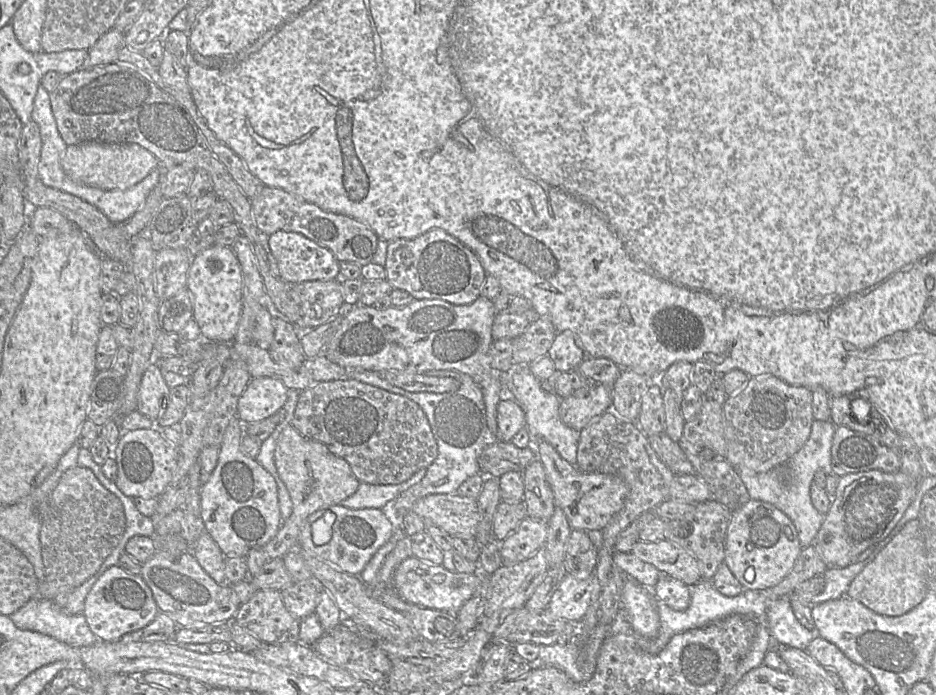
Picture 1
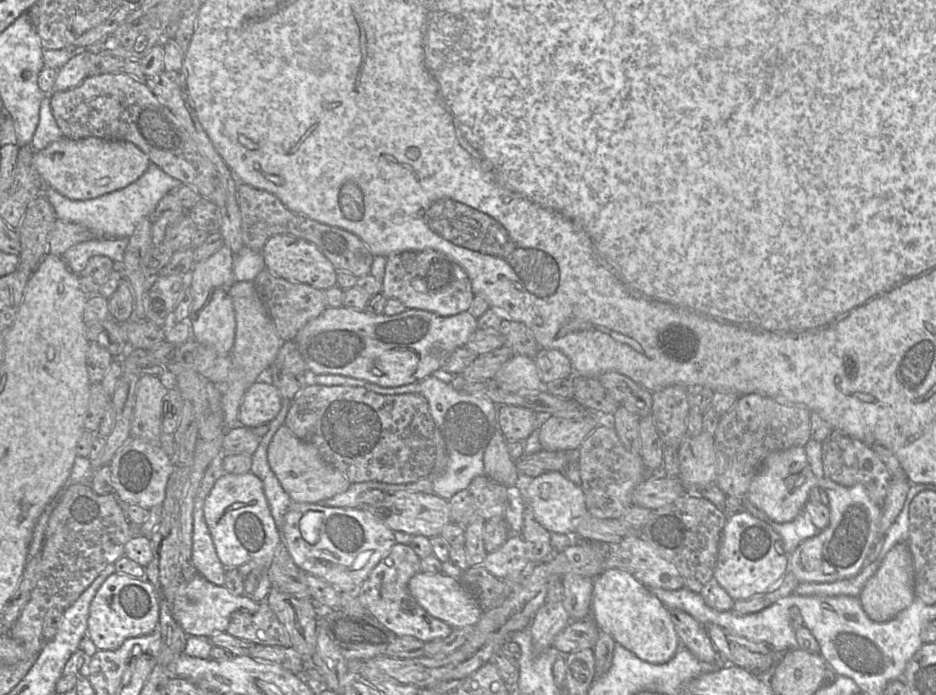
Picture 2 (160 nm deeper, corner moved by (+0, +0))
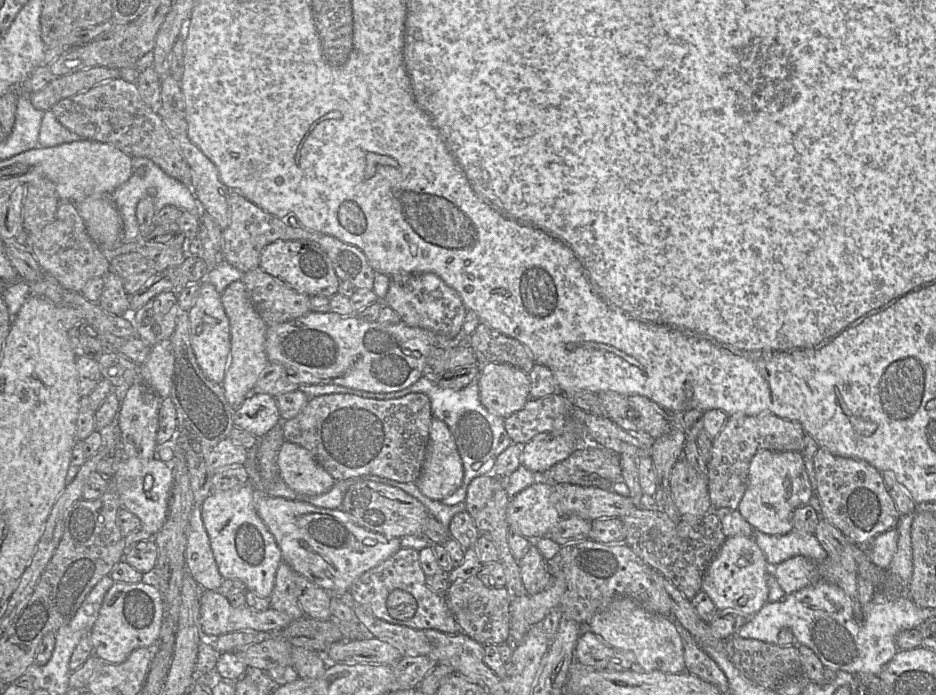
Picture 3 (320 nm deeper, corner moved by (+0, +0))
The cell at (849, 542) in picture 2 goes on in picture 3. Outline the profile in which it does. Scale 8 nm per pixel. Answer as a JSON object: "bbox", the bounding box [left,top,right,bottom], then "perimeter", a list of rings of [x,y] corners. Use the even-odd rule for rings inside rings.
{"bbox":[771,556,857,600],"perimeter":[[[795,556],[772,567],[771,573],[787,595],[818,580],[826,580],[840,587],[852,600],[857,600],[857,574],[829,558],[817,563],[804,556]]]}

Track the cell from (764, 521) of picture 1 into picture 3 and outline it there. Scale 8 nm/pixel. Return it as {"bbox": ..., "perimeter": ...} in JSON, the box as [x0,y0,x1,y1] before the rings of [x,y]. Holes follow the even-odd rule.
{"bbox":[701,537,771,618],"perimeter":[[[728,537],[705,571],[701,591],[709,596],[718,611],[733,609],[751,618],[767,602],[767,573],[771,569],[753,537]]]}

